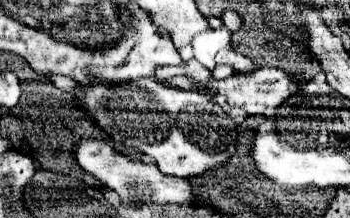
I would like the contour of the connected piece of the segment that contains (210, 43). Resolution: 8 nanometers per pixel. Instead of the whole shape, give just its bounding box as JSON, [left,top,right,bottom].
[191,26,231,70]

